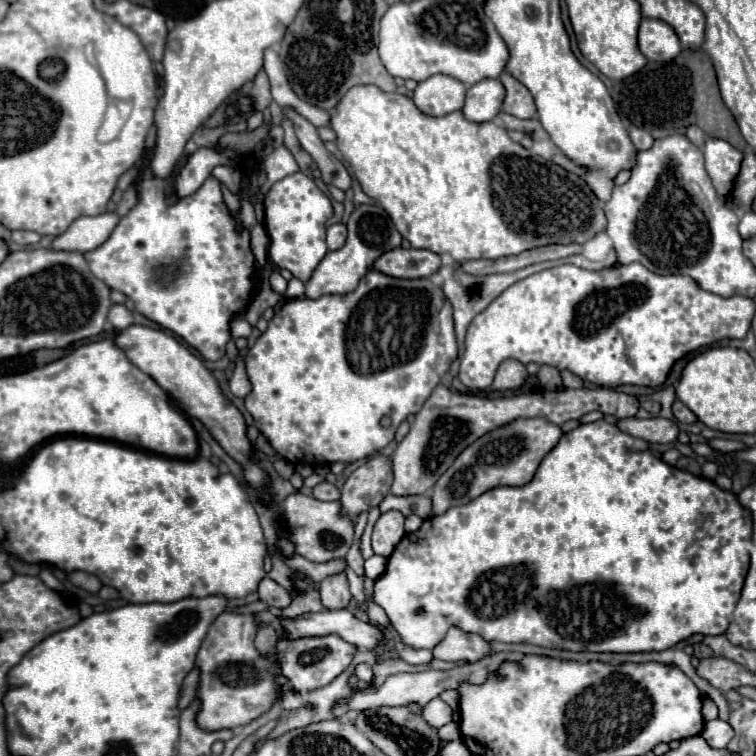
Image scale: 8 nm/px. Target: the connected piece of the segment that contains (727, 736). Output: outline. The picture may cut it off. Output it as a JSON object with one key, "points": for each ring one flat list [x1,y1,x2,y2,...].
{"points":[[714,718,710,722,706,722,704,726,704,732,702,732,702,738,712,746,712,748,726,748,726,744,732,740,734,736,734,730,728,722,720,720,720,718]]}

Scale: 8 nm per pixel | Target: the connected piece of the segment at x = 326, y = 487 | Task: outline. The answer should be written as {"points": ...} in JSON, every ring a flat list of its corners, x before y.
{"points":[[320,482,314,486,312,494,318,498,318,500,326,500,326,502,332,502,332,500,338,500,340,498,340,490,330,484,330,482]]}

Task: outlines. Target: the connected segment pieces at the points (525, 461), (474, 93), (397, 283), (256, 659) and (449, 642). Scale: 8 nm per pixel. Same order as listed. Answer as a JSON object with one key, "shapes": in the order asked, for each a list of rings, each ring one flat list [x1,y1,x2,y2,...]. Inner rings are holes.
{"shapes":[[[516,418,506,426,490,430,476,442,472,442,454,464,440,476,432,488,432,514,442,514,452,506,468,504,472,498,478,498,486,490,496,486,524,486,532,480,542,458,558,444,562,438,562,428,548,422,546,418]],[[486,78,468,88,464,116,472,122,490,122,496,118,504,102,504,84,494,78]],[[370,270,358,284,354,292,348,292,344,296,322,296,318,300,310,298,296,298,282,304,282,308,276,312,276,316,270,320,268,330,256,340,256,344,248,350,246,356,246,372,252,382,252,392,244,398,246,410,252,414,256,428,268,438,268,442,274,446,278,456,286,458,292,464,332,464,332,462,356,462,370,458,378,454,384,446,388,446,394,440,394,432,400,426,402,420,406,420,408,414,416,414,420,406,426,402,426,398,432,394,432,390,438,386,440,378,448,372,450,364,458,356,458,344,456,334,452,326,452,306,448,306,448,300,444,298,444,292,440,286,436,286,430,278,416,278,416,280,404,280,404,278,392,278,378,270],[382,418,390,418,390,426,382,426]],[[222,612,210,626,196,658,196,666,202,672,198,692,202,708,198,712,198,724,204,730,222,730,222,728,234,730,238,726,244,726,254,718,258,718,262,712,266,712,274,700,278,700,278,688,268,672,272,662,268,662,268,658,262,658,254,648,256,628,258,624,252,614,236,614,236,612]],[[450,628,444,640,432,650,434,658,446,662,478,662,490,654,490,644,478,634,462,632,460,628]]]}

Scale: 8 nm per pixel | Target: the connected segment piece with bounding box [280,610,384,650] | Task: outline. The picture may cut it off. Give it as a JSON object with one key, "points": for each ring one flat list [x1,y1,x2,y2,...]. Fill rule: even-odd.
{"points":[[326,610,318,614,308,612,296,618,282,618,280,622,284,628,284,638,288,640,338,634,362,650,372,650,384,640,376,626,358,620,350,610]]}

